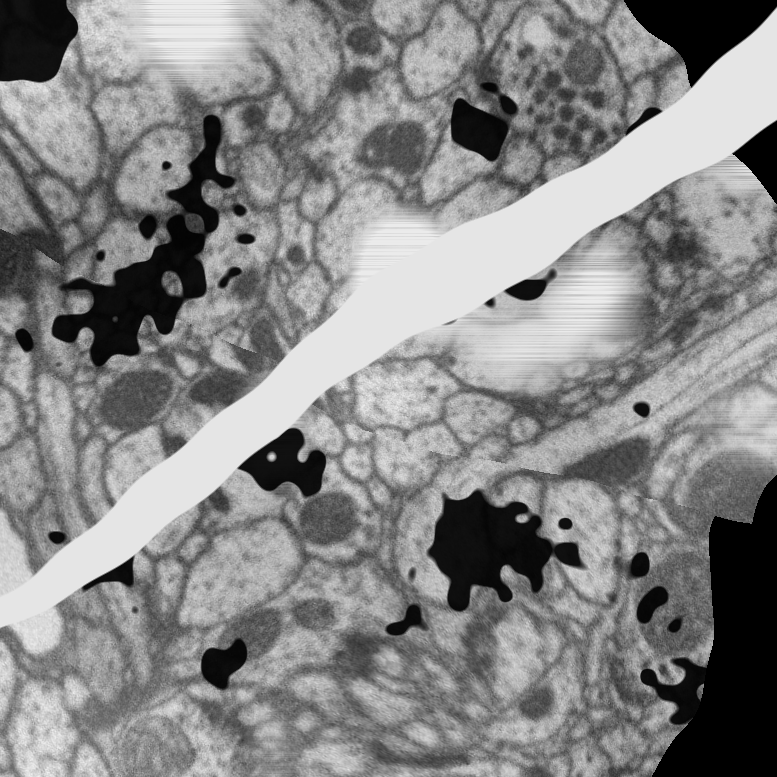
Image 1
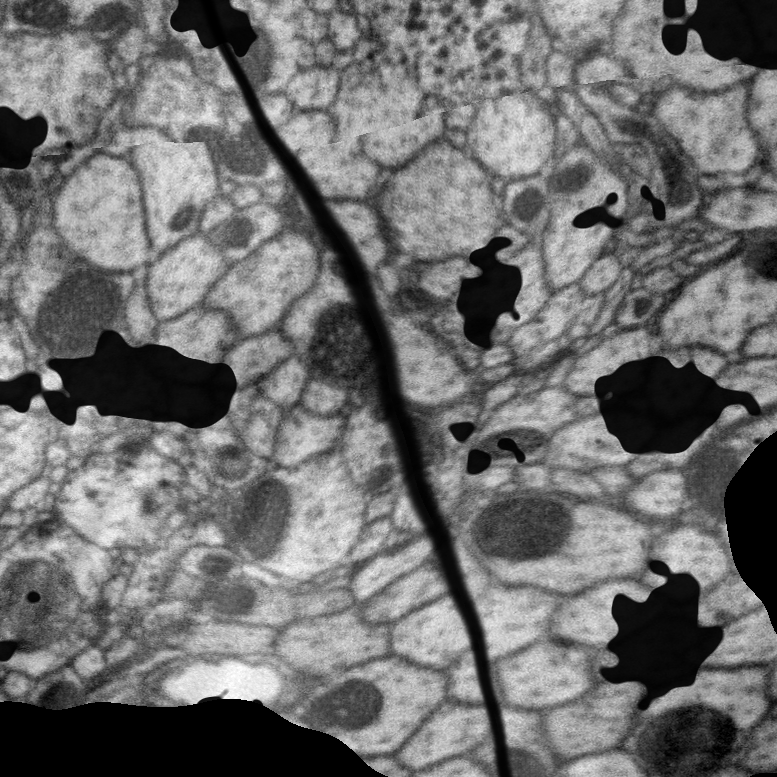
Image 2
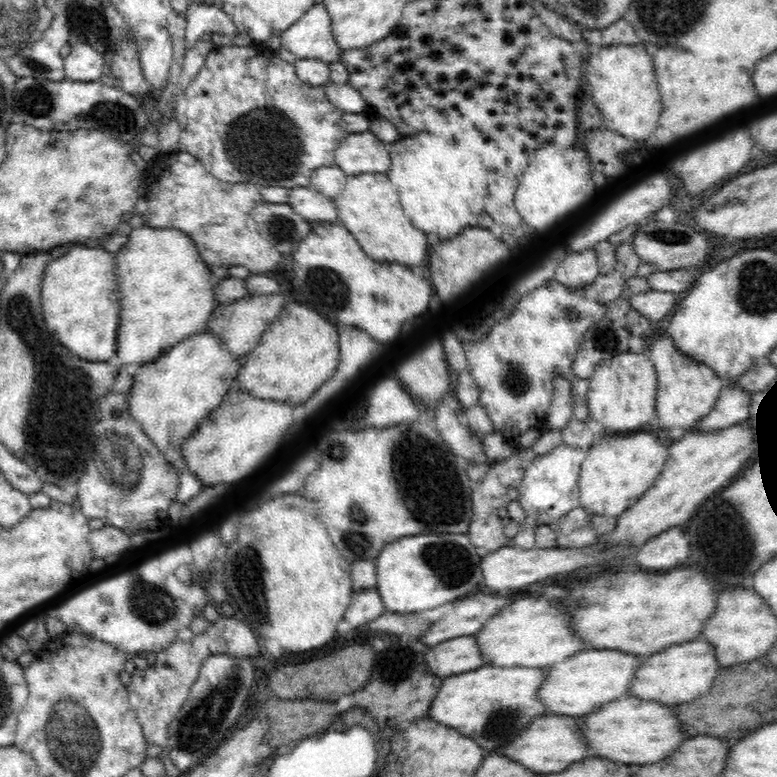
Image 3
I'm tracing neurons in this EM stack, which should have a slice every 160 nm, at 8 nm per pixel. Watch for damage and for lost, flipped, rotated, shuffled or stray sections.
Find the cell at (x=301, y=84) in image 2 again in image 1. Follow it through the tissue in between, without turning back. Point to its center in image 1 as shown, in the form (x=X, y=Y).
(x=520, y=161)

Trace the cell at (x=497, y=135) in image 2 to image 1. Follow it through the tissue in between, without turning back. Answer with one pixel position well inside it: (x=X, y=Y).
(x=449, y=46)

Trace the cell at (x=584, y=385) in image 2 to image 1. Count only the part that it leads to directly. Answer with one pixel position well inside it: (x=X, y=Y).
(x=157, y=171)

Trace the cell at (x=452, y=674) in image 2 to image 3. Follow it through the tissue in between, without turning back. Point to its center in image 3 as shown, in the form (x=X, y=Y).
(x=550, y=743)

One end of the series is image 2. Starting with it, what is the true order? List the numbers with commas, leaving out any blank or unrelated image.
2, 3, 1

